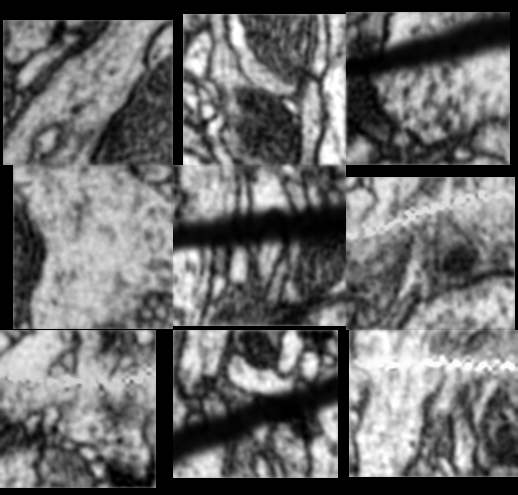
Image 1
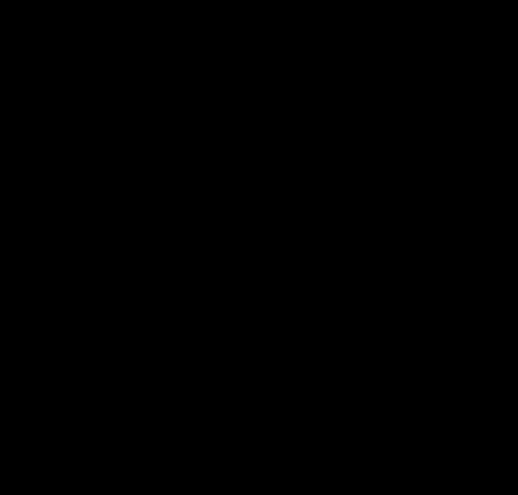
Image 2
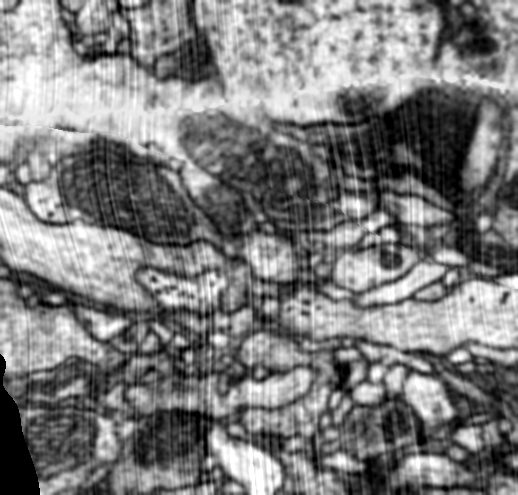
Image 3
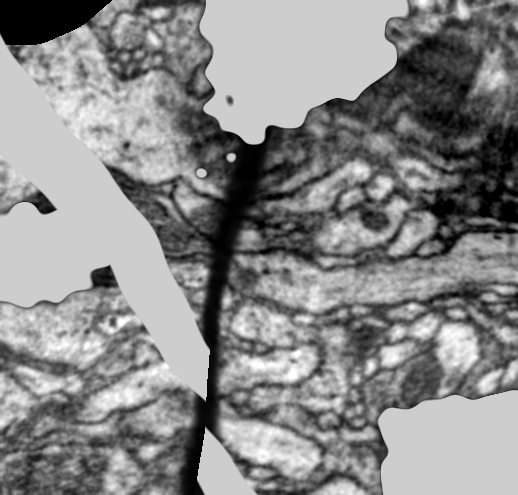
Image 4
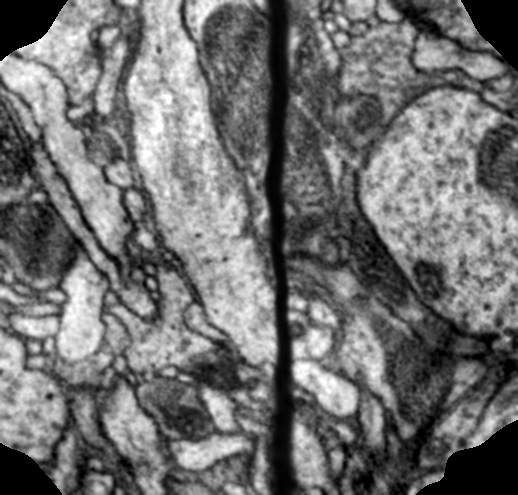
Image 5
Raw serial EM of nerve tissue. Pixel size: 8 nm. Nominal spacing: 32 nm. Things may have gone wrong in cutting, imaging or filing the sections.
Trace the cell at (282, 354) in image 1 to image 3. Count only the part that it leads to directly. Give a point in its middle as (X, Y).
(365, 392)

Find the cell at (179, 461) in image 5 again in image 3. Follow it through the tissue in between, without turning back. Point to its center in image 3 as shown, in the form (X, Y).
(427, 394)

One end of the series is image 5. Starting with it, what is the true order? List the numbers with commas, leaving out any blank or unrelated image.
5, 1, 4, 3

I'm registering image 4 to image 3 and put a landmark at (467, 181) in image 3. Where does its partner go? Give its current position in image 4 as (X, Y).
(466, 136)

